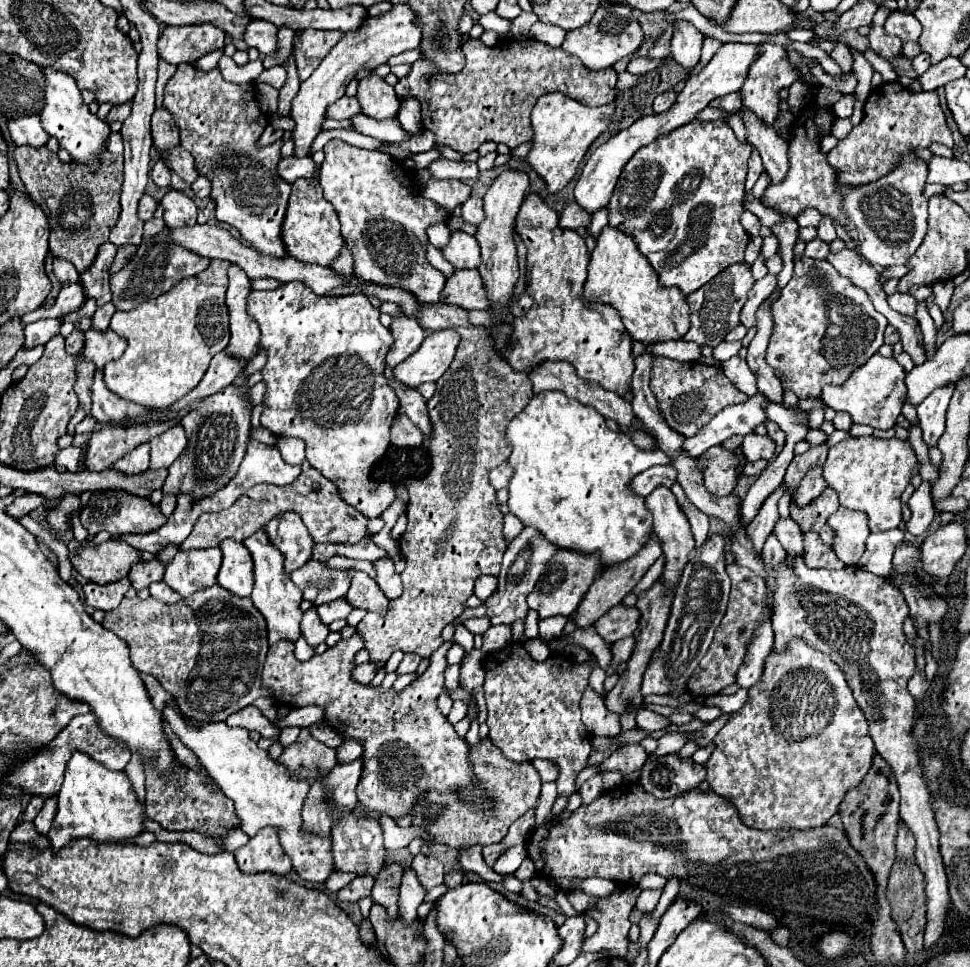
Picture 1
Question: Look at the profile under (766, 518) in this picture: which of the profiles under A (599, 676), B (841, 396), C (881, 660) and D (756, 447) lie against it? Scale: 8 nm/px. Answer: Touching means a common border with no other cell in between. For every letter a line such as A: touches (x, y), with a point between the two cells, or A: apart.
A: apart
B: apart
C: touches (752, 540)
D: apart

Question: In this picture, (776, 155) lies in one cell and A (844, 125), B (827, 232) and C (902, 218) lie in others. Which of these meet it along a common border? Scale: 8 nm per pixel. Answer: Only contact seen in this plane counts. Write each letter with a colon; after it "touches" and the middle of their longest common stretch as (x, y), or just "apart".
A: apart
B: apart
C: touches (788, 163)

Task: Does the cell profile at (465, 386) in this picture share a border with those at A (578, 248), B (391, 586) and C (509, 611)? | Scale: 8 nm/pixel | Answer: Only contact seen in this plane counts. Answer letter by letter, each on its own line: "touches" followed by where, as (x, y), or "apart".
A: touches (512, 367)
B: touches (401, 588)
C: touches (502, 559)

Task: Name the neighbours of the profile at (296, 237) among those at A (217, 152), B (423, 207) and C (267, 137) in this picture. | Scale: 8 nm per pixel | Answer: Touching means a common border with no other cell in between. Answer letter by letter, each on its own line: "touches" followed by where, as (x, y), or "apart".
A: touches (283, 220)
B: touches (334, 210)
C: apart

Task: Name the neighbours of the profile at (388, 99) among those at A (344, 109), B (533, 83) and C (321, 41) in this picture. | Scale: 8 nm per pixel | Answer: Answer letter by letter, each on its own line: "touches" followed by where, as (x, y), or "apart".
A: touches (359, 103)
B: touches (396, 93)
C: apart

